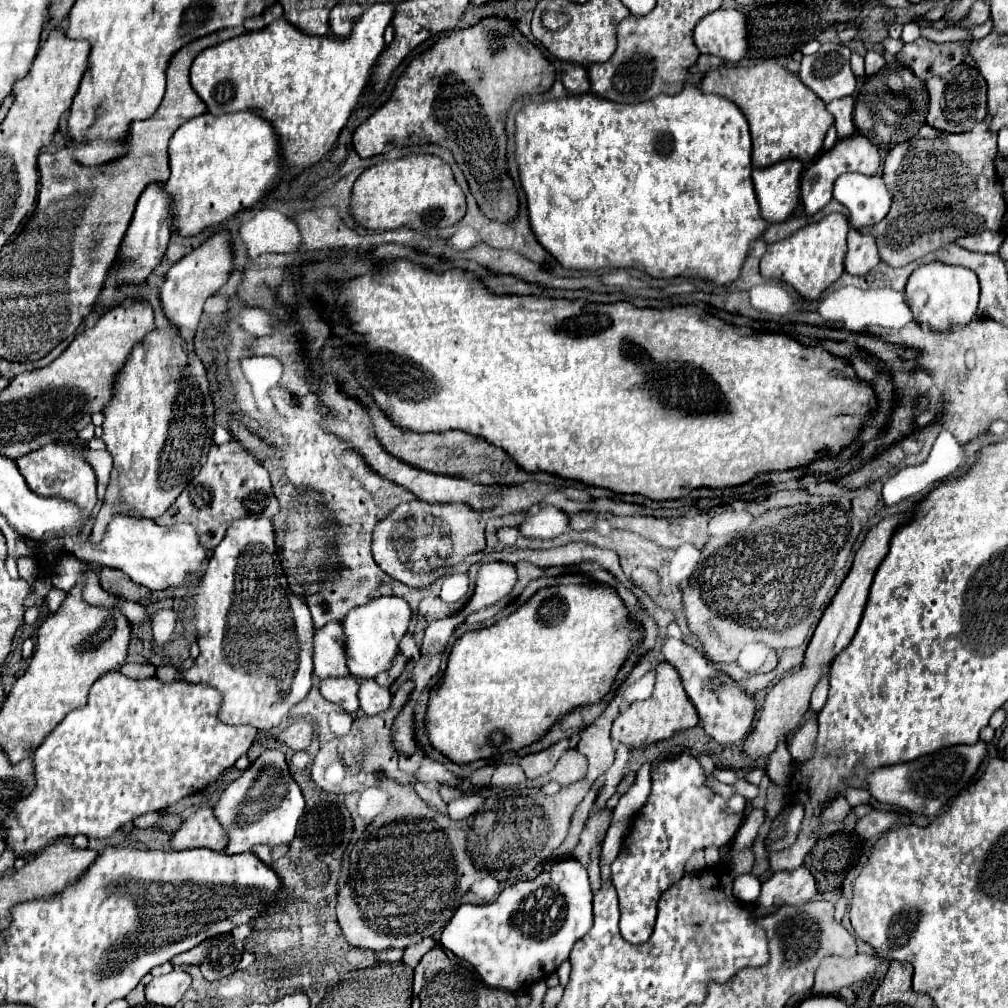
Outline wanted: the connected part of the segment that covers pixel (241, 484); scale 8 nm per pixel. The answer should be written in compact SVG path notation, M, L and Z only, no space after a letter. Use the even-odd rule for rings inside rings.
M232 440L228 444L210 448L208 460L198 476L192 478L192 484L186 486L186 490L174 500L174 504L160 518L156 518L156 524L170 526L176 522L188 522L196 528L200 544L210 550L220 544L228 524L232 524L234 520L260 516L272 518L278 514L278 510L280 504L272 492L268 472L248 454L246 448L242 448L240 442Z

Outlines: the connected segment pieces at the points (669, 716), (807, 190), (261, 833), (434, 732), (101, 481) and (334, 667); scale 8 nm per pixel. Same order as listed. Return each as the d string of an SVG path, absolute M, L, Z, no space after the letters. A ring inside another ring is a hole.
M664 660L664 662L656 664L654 674L656 674L654 694L642 702L632 702L626 710L622 710L618 714L618 718L612 724L612 740L634 748L634 746L666 740L666 738L698 724L698 712L696 712L694 704L690 702L688 694L684 692L684 686L682 686L682 680L680 680L676 668Z
M854 134L850 138L838 140L836 146L828 152L824 152L802 176L802 184L800 184L800 192L802 192L802 202L804 202L804 210L808 216L814 216L818 210L822 210L830 200L832 200L832 184L834 180L844 174L844 172L860 172L866 176L876 174L880 166L880 154L878 148L862 134Z
M264 750L240 778L230 782L214 804L214 816L224 826L228 844L226 854L240 854L252 850L256 844L278 846L290 844L296 834L300 816L304 814L304 796L294 782L286 758L280 750Z
M568 584L568 586L550 586L550 588L542 588L538 590L528 602L524 602L514 614L498 620L496 624L488 626L488 628L480 628L474 632L466 632L462 634L454 646L452 652L448 656L448 666L446 672L442 676L442 680L438 682L438 686L430 692L428 698L428 708L426 708L426 736L428 742L432 744L432 748L436 748L440 754L444 754L446 758L450 758L456 764L470 764L474 760L482 760L482 758L490 758L494 754L500 752L508 752L508 750L520 750L524 746L530 746L532 742L540 740L550 726L562 718L564 714L572 712L578 706L586 706L586 704L594 704L600 702L612 688L614 678L620 670L620 666L624 664L624 660L628 658L630 650L640 642L642 638L642 630L636 628L630 620L628 620L628 610L624 608L622 600L618 598L616 590L610 586L596 586L596 584Z
M88 450L86 460L92 464L98 480L98 500L104 502L104 492L110 482L110 470L112 470L112 456L108 450Z
M328 622L324 628L314 630L312 660L314 660L314 676L318 678L348 676L340 622Z

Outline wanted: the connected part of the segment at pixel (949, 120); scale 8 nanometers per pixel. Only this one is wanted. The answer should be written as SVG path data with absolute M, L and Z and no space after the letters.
M958 64L944 78L942 76L930 78L926 82L926 90L930 96L926 124L940 132L952 132L952 134L970 132L974 128L974 124L978 124L980 120L986 118L986 82L984 82L980 70L974 66Z

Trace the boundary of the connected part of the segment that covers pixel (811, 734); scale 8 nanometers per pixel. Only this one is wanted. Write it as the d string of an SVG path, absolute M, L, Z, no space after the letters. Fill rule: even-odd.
M808 712L804 724L788 740L788 750L790 750L790 754L796 760L806 760L812 754L812 746L814 746L814 740L816 740L816 732L818 732L816 714L814 712Z

